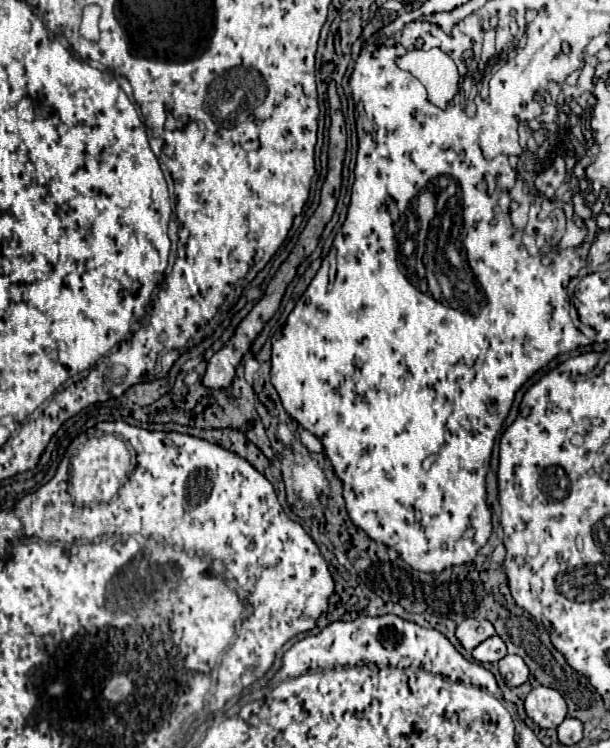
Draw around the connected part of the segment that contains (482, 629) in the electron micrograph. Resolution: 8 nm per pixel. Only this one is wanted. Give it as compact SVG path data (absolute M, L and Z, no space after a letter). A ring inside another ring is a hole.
M466 618L458 628L456 628L456 638L466 650L474 650L480 642L486 638L494 636L496 630L488 620L476 620L476 618Z

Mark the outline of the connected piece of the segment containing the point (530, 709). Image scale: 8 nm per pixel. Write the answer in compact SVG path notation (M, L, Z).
M538 686L524 700L524 710L540 728L556 728L566 718L566 702L558 690Z

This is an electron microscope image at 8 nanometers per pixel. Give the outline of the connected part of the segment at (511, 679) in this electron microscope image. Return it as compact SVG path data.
M506 654L498 662L498 672L504 678L506 686L522 686L530 674L524 660L520 656L510 656L510 654Z

